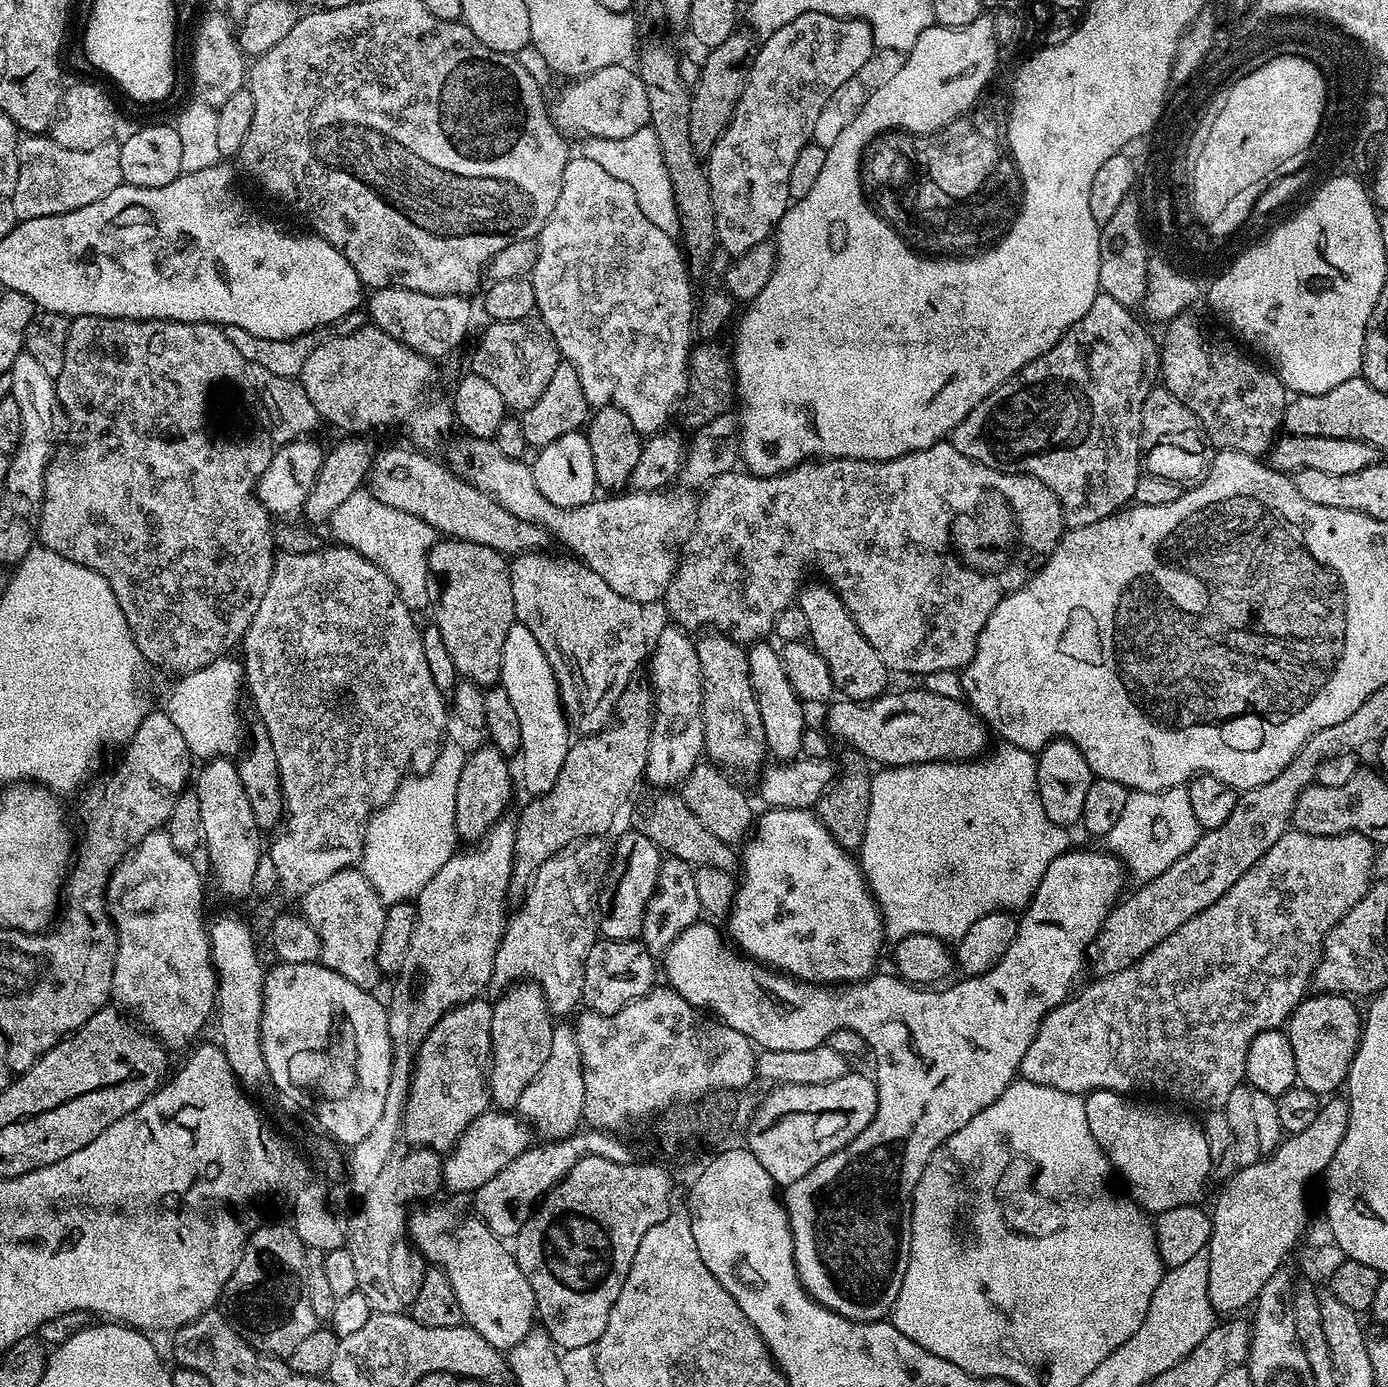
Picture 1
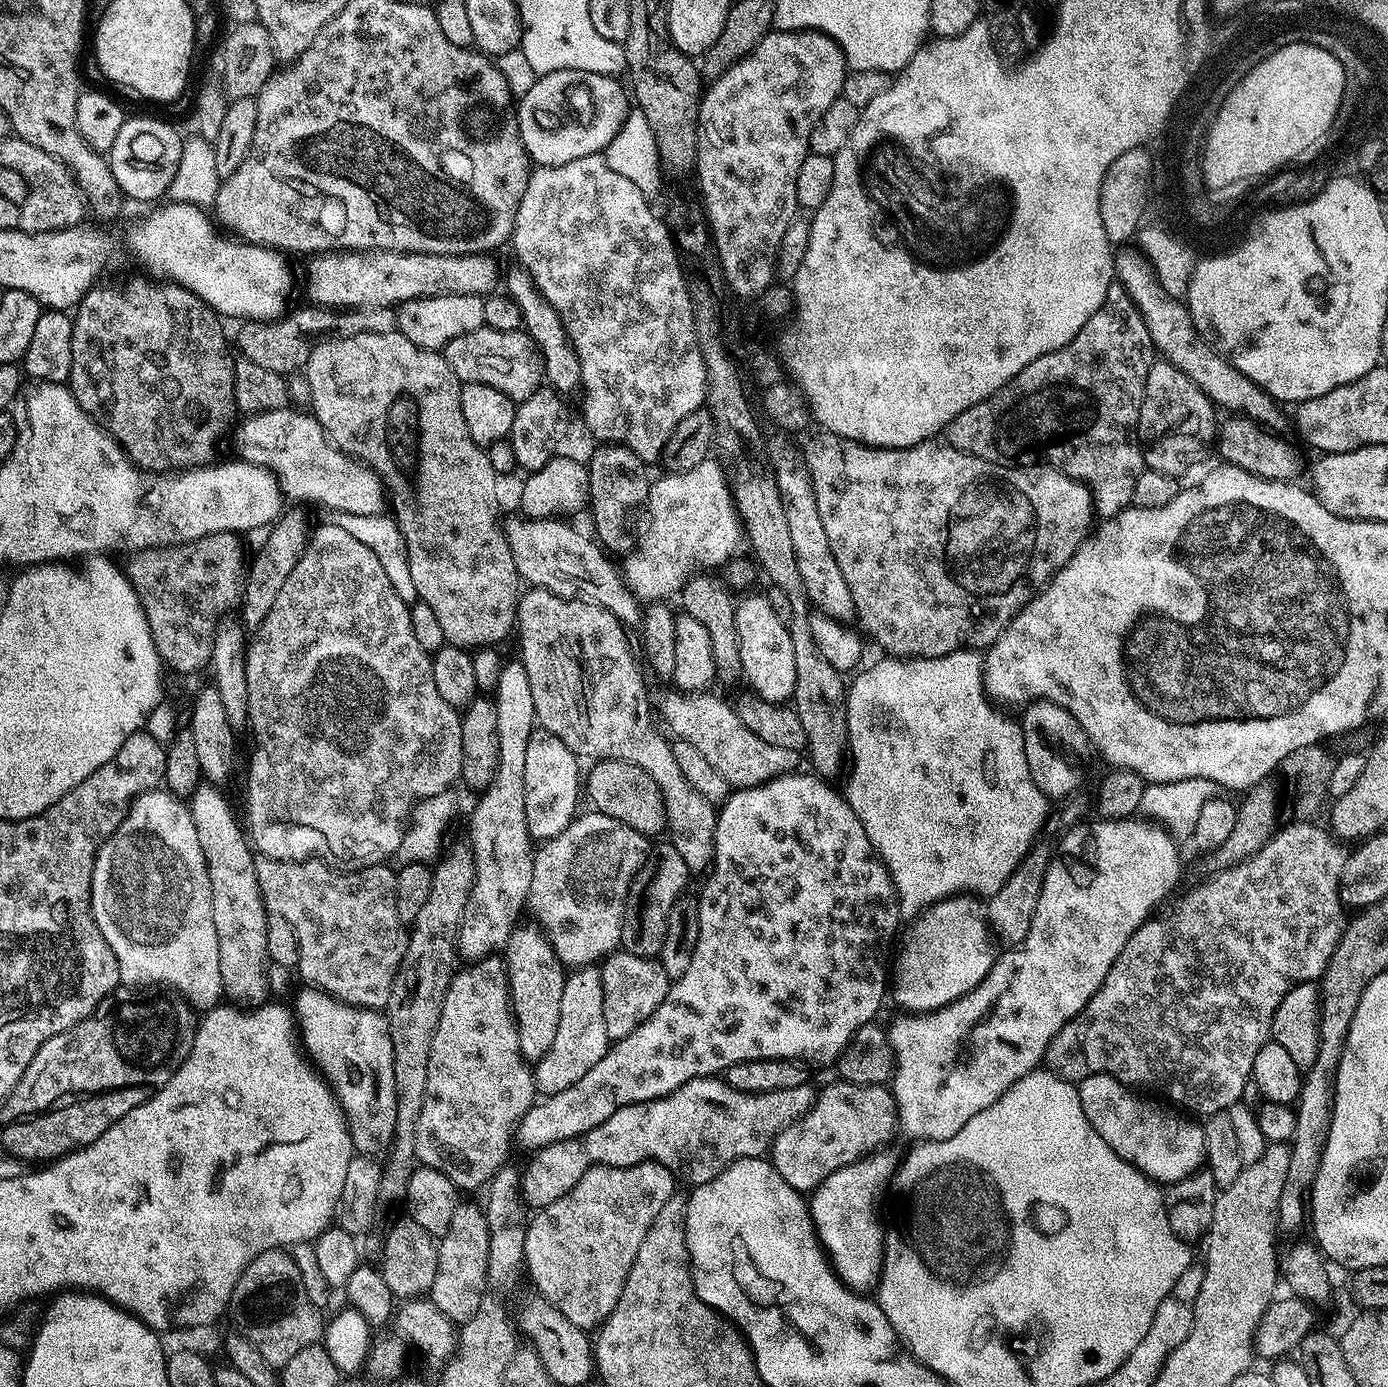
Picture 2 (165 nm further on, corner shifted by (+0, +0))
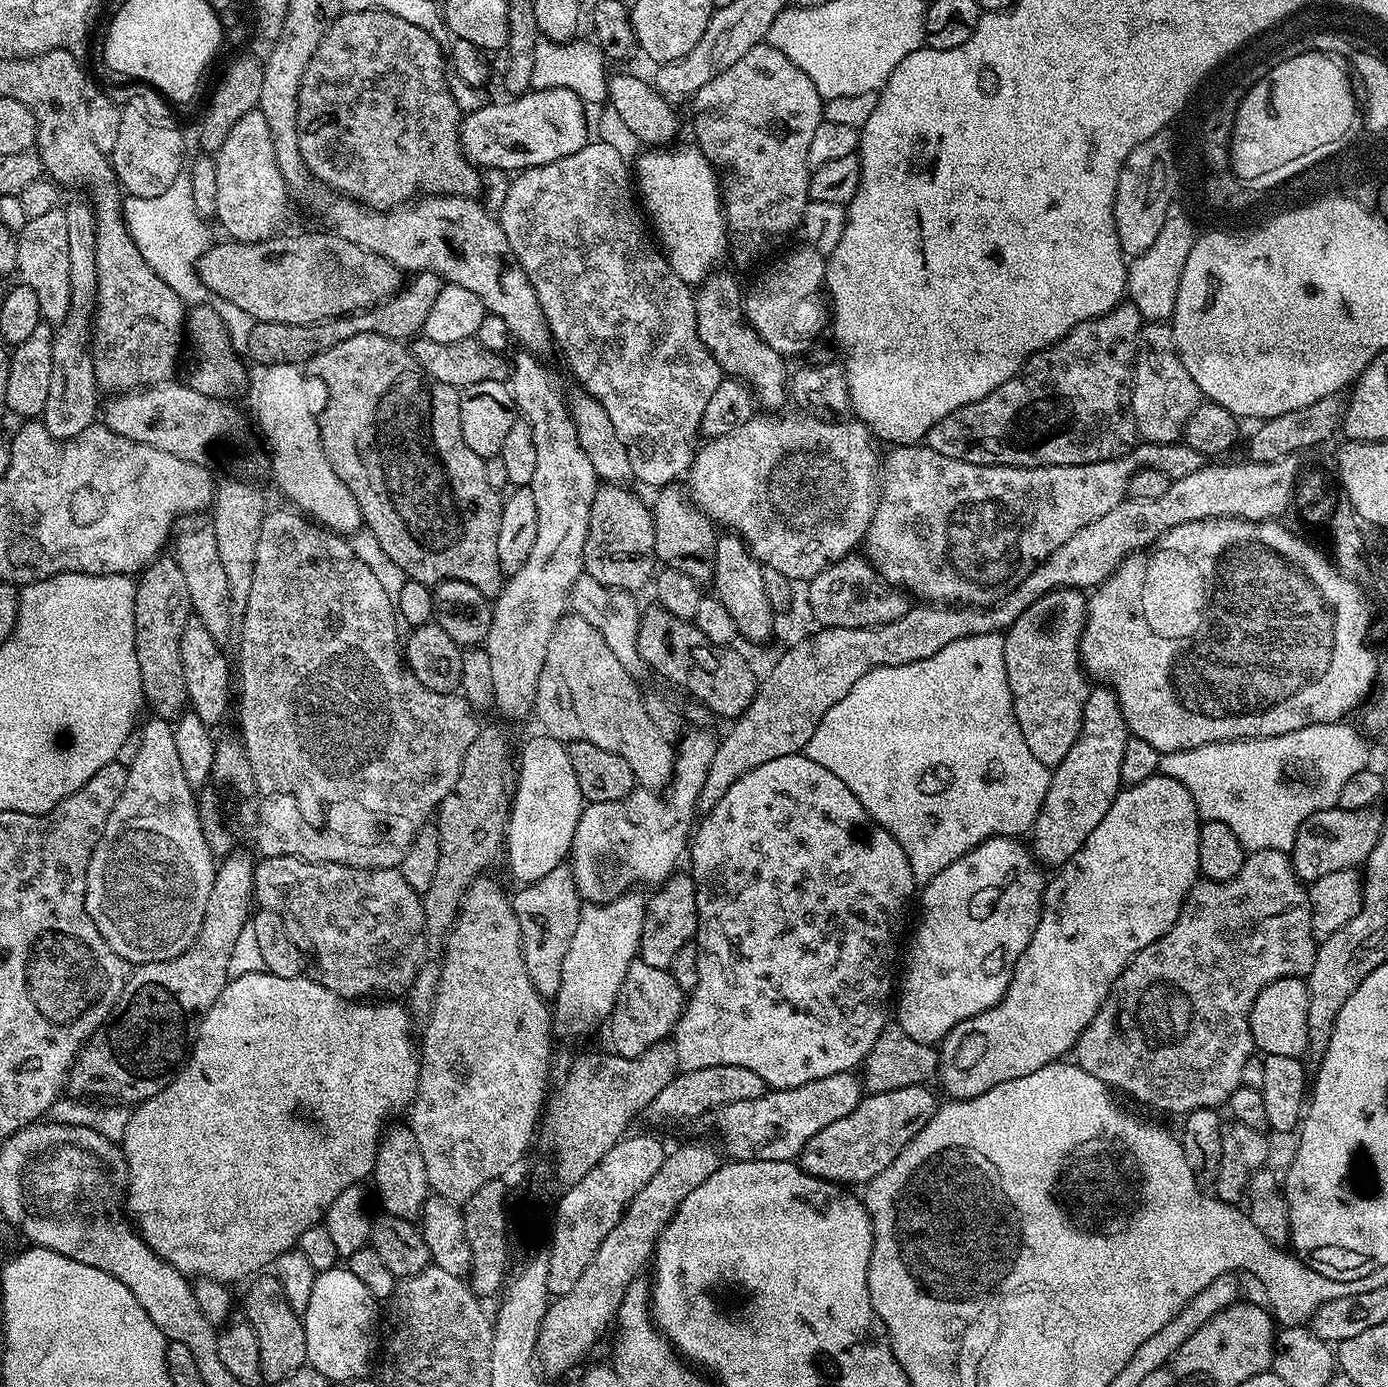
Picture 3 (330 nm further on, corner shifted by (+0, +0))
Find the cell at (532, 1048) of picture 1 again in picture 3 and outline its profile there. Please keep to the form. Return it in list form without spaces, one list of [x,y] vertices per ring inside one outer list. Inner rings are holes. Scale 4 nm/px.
[[[568,866],[550,870],[546,878],[538,878],[519,890],[521,892],[513,895],[511,901],[520,927],[526,974],[530,974],[530,982],[534,982],[534,990],[538,990],[540,996],[554,998],[562,986],[562,961],[566,958],[566,950],[570,950],[574,929],[578,927],[582,907],[580,891],[576,889],[571,867]]]

